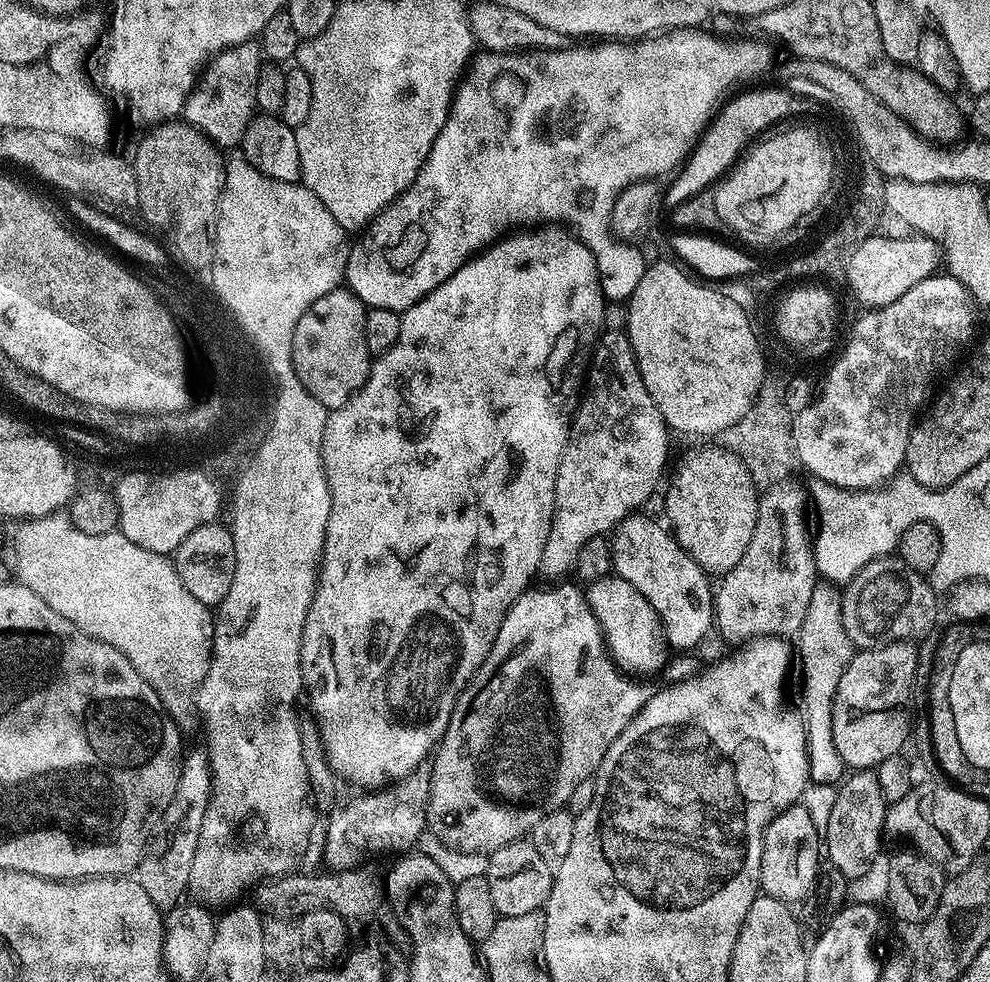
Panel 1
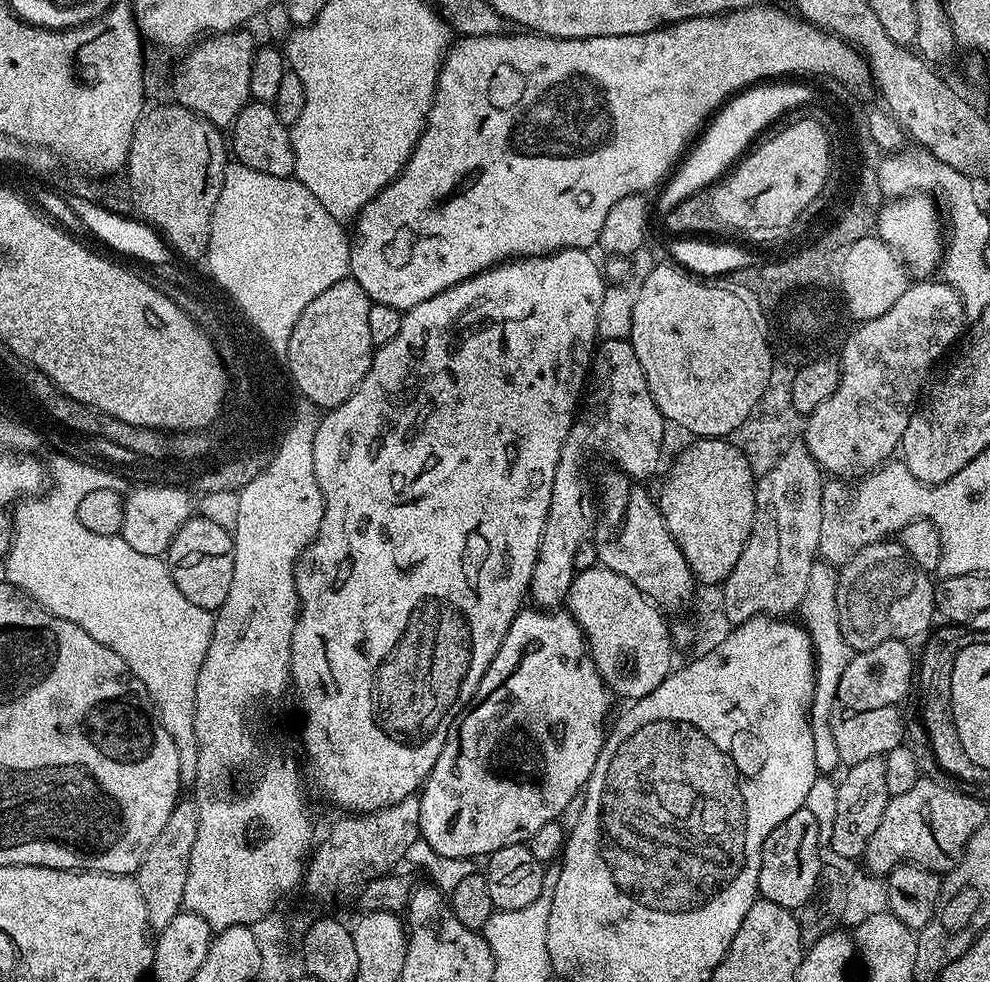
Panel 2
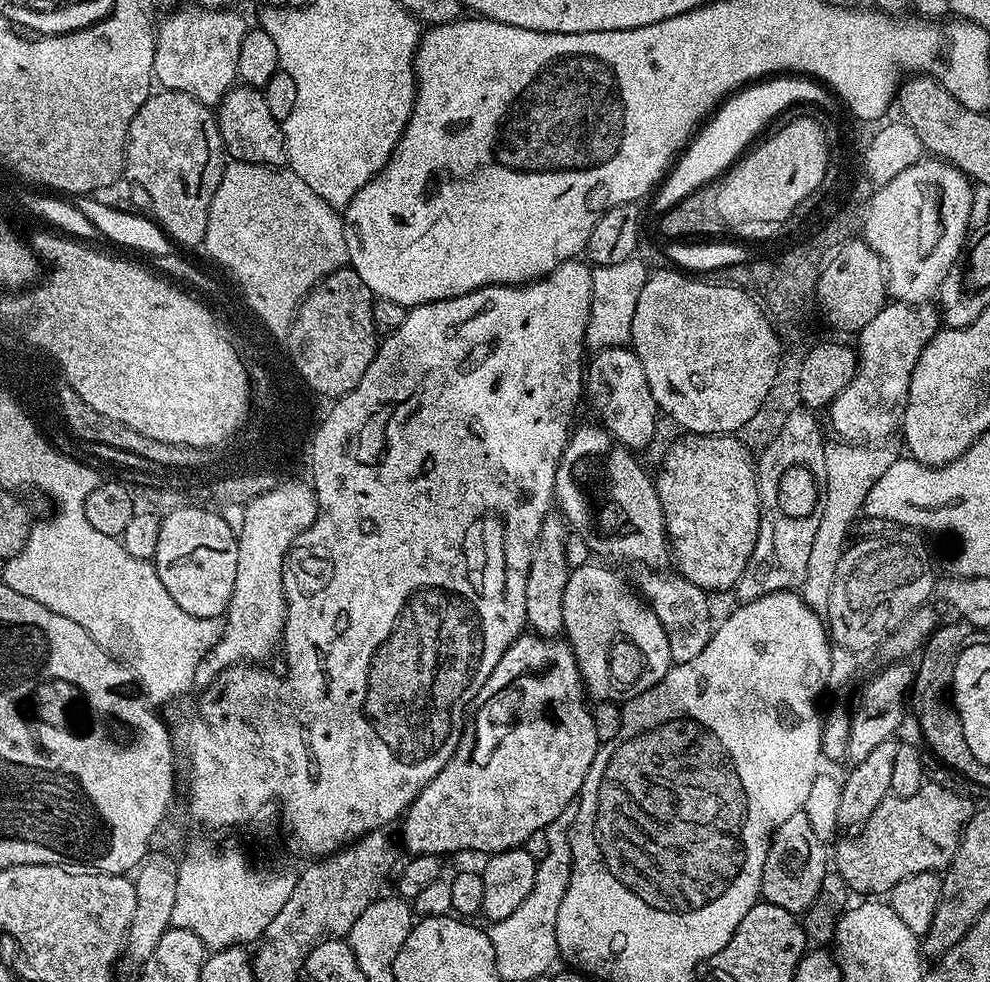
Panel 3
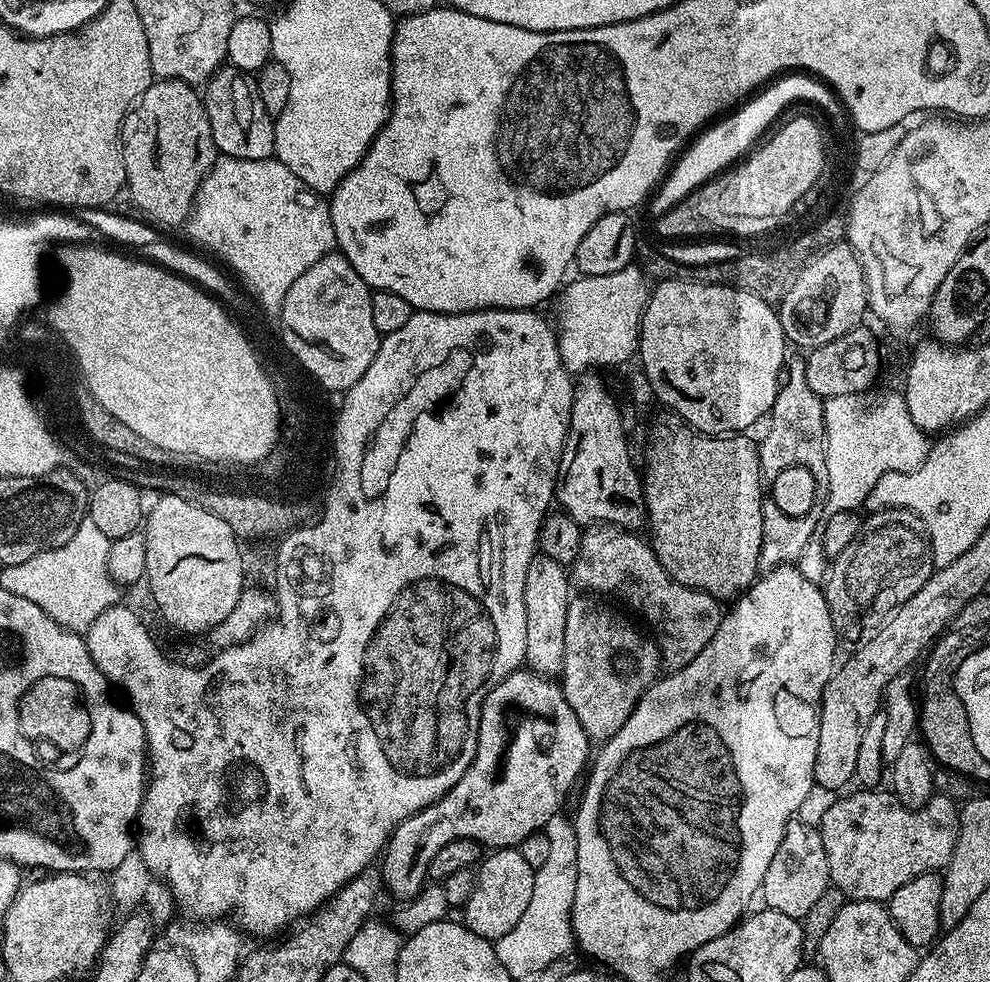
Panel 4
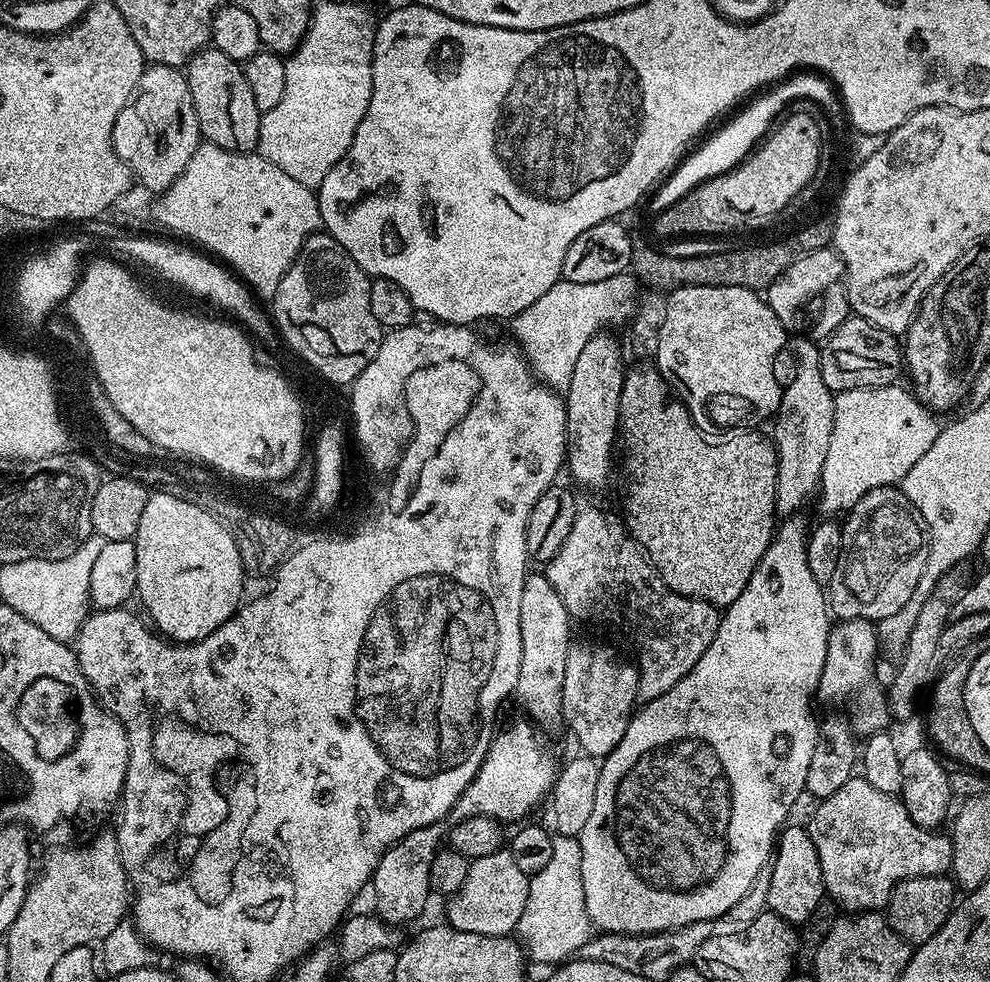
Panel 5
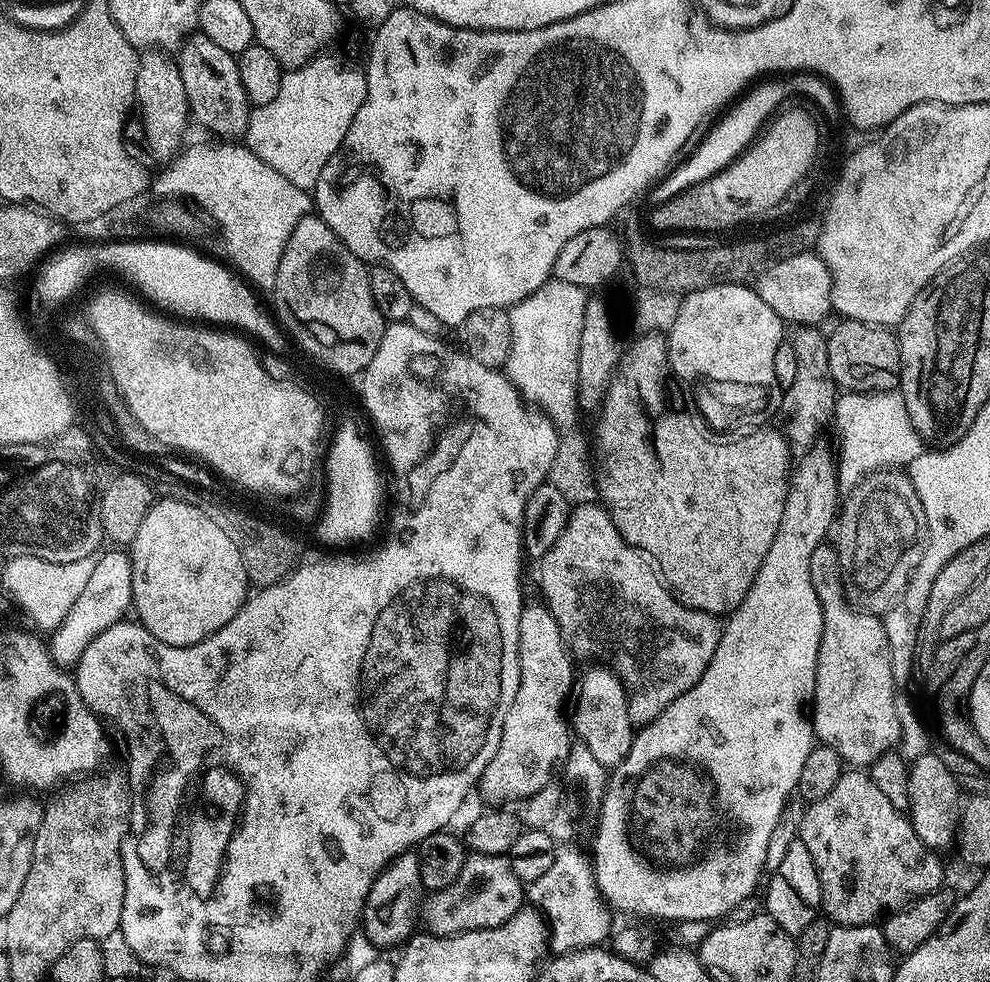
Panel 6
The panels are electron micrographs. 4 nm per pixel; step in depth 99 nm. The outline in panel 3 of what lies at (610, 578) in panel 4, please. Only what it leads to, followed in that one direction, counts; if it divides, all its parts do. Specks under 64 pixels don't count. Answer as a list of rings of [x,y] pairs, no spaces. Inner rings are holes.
[[[648,570],[643,574],[645,576],[640,580],[640,588],[638,584],[638,592],[666,630],[673,664],[690,662],[690,658],[695,658],[697,654],[702,654],[702,650],[706,650],[706,642],[710,642],[714,631],[712,608],[708,605],[709,593],[694,586],[694,582],[684,576],[668,570]]]

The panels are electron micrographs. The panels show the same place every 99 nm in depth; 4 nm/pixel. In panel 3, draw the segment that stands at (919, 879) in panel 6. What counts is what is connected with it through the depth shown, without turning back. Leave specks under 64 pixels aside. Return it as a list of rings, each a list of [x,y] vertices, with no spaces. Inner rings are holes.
[[[931,782],[922,785],[918,794],[890,794],[880,803],[878,810],[868,816],[859,831],[849,835],[852,836],[849,840],[841,839],[835,845],[835,871],[840,873],[853,893],[887,894],[895,884],[902,882],[902,878],[947,869],[974,811],[974,804],[968,799],[967,795]]]

